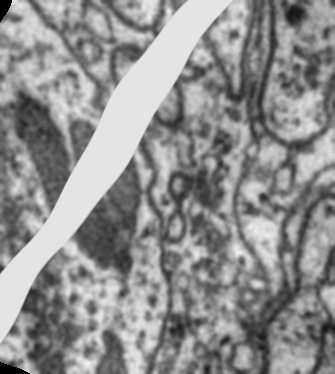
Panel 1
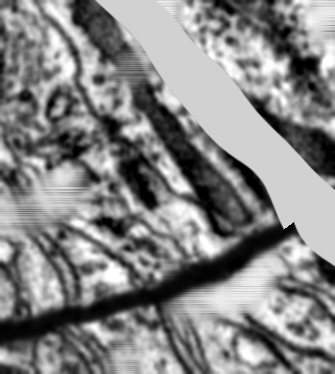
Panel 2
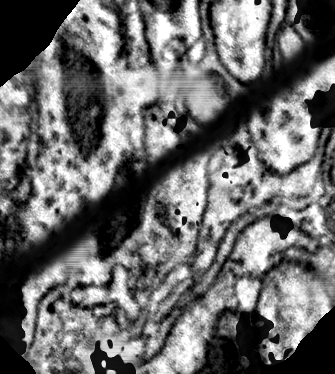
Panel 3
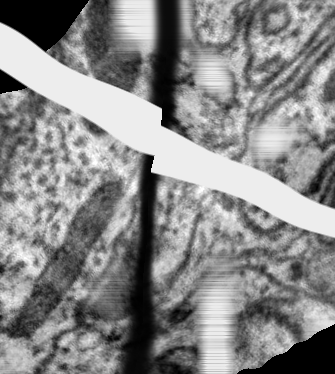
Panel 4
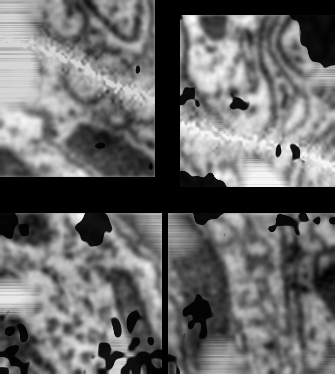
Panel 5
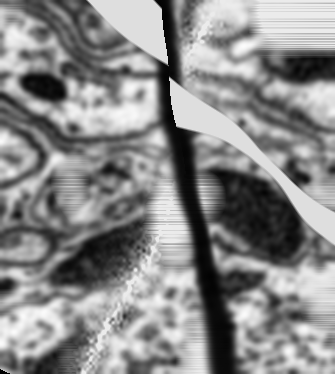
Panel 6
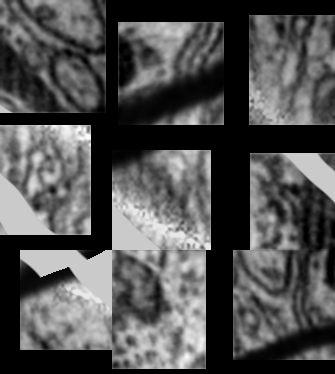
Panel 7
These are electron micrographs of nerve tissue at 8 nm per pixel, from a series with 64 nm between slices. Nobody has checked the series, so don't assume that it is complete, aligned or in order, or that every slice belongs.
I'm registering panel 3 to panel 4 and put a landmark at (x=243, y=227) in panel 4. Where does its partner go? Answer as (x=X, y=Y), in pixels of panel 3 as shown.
(x=256, y=175)

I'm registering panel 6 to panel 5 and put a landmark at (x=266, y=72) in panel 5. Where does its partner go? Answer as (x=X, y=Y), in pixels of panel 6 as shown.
(x=109, y=68)

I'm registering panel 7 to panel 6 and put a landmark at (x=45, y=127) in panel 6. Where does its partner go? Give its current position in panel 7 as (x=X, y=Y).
(x=303, y=281)

